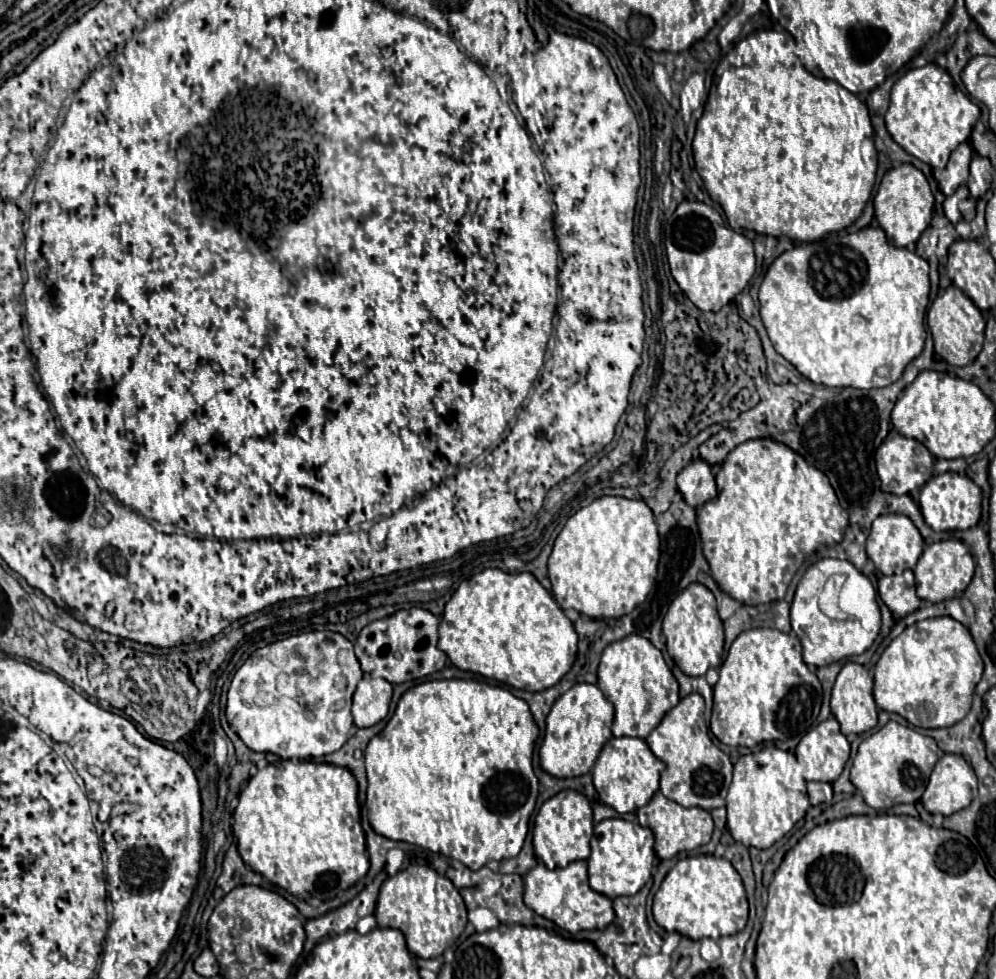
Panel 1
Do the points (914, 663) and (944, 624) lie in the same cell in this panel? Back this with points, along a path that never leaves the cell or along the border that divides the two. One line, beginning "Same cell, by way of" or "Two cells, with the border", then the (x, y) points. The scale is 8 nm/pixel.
Same cell, by way of (928, 644)

